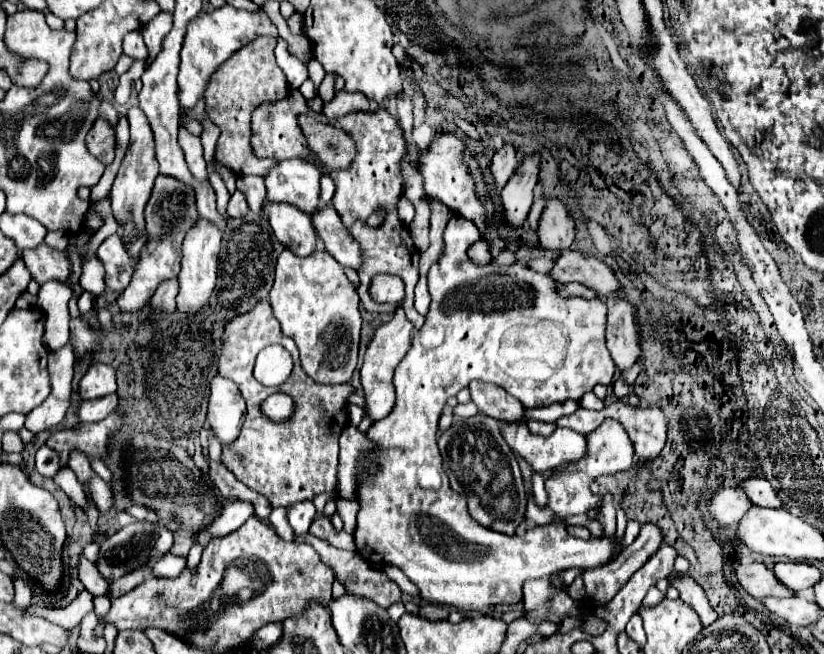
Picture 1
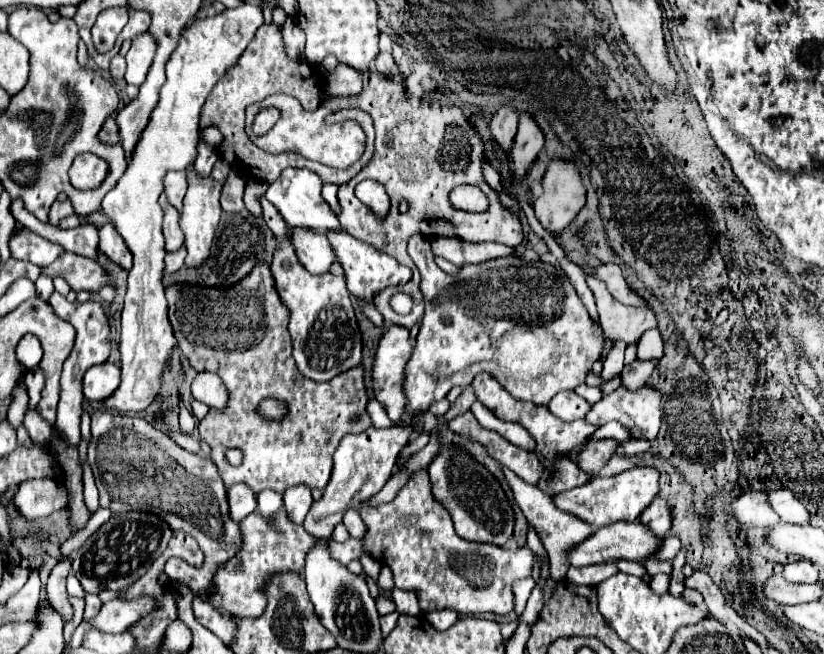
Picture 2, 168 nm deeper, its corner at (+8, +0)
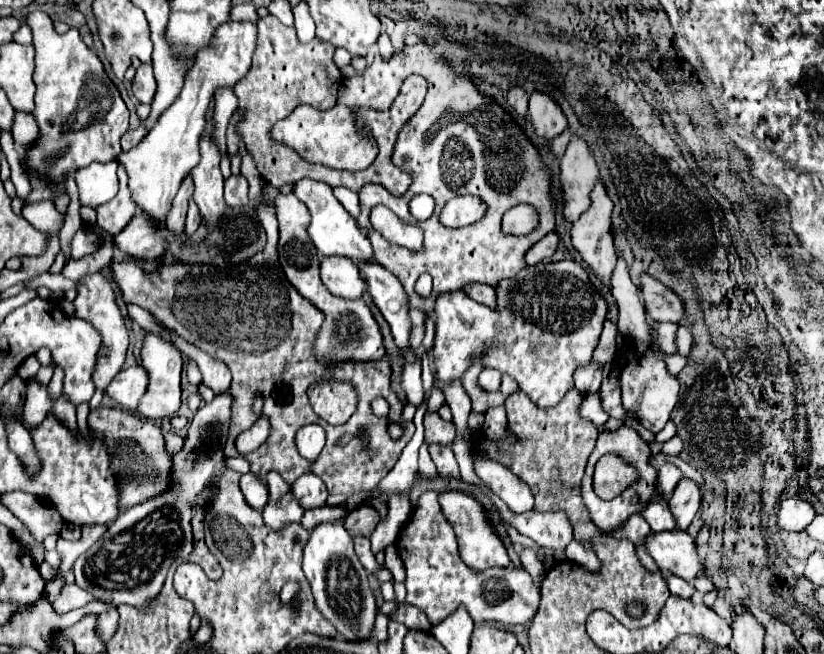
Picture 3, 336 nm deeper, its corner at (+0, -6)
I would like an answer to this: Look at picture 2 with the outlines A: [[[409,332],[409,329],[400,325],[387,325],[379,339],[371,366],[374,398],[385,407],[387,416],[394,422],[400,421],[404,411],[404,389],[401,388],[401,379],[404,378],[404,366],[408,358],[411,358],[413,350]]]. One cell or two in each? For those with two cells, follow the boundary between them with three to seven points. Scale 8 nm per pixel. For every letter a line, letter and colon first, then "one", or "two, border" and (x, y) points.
A: one

